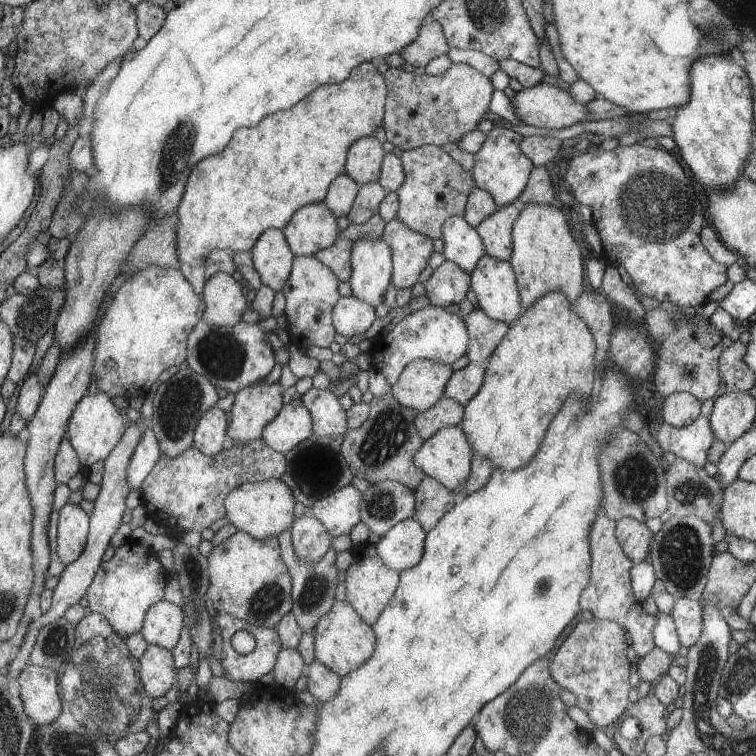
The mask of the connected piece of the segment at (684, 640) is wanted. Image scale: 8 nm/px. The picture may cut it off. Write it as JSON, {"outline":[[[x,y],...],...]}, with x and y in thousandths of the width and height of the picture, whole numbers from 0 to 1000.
{"outline":[[[907,790],[894,792],[888,810],[894,827],[899,852],[913,857],[925,849],[930,839],[931,810],[926,795],[917,795]]]}

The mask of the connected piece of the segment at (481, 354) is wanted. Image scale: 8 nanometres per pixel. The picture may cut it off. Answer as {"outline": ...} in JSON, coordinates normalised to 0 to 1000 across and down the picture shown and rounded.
{"outline":[[[632,405],[619,421],[614,421],[614,429],[619,431],[619,442],[622,442],[622,455],[619,455],[622,480],[644,479],[676,434],[668,426],[651,423],[651,419]]]}

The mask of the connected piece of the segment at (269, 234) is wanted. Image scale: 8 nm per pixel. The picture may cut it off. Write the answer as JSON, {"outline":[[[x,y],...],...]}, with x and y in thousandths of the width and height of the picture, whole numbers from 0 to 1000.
{"outline":[[[364,302],[349,306],[332,332],[344,373],[365,389],[373,386],[385,365],[384,349],[389,344],[374,306]]]}

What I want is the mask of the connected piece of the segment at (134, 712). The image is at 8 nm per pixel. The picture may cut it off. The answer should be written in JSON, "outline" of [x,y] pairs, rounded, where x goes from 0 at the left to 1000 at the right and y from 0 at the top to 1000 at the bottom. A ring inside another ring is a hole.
{"outline":[[[118,810],[111,820],[99,828],[99,833],[99,861],[94,872],[77,886],[83,939],[69,959],[62,963],[49,963],[48,972],[66,967],[69,971],[94,971],[95,974],[101,971],[101,974],[114,974],[122,978],[140,976],[151,983],[157,978],[194,966],[201,952],[209,950],[206,947],[209,942],[201,939],[201,929],[184,894],[184,872],[173,866],[164,845],[153,839],[146,823],[132,812]]]}

